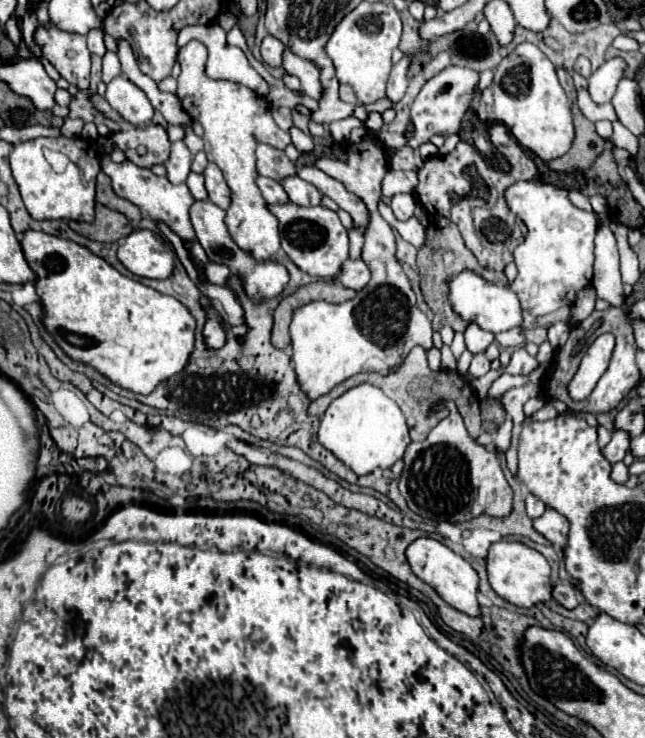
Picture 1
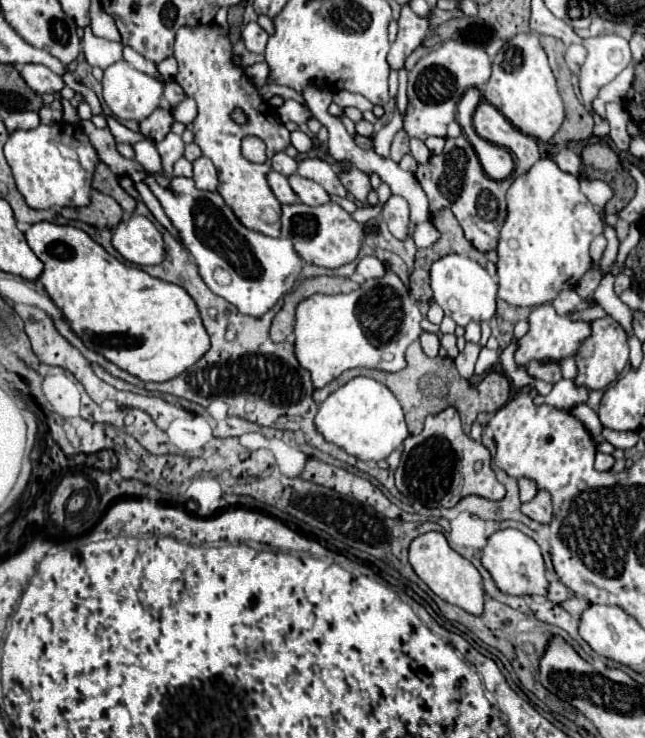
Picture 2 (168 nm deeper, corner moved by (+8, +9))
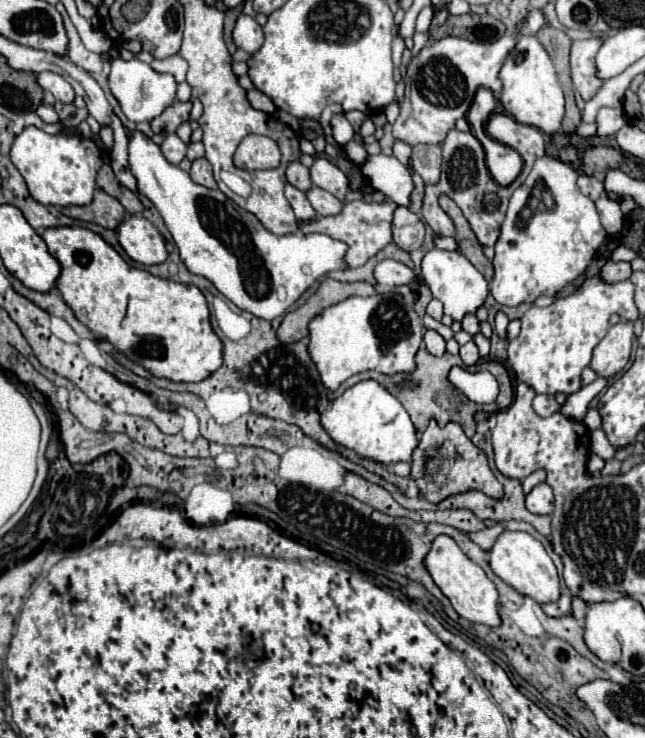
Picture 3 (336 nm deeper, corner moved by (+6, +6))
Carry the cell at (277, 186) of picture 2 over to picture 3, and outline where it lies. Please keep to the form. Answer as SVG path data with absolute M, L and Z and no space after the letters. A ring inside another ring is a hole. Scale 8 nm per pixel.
M286 184L284 194L286 194L286 200L290 202L296 218L300 218L300 220L310 220L310 218L316 216L314 208L310 206L310 202L308 202L308 198L306 198L304 192L300 192L300 190L294 188L292 184Z

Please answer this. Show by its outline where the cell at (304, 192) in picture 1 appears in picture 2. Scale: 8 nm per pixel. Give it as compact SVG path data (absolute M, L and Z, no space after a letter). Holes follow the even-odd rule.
M294 173L288 181L290 181L290 187L294 189L294 193L298 195L300 203L304 203L304 205L318 207L318 205L324 205L330 201L330 195L318 183L314 183L310 179L304 179Z

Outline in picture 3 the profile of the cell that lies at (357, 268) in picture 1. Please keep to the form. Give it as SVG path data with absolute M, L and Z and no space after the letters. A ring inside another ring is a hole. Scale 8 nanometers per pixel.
M382 260L374 268L374 278L375 289L379 294L392 294L400 284L412 284L416 274L396 260Z

